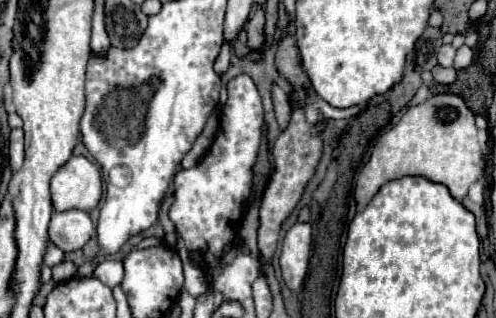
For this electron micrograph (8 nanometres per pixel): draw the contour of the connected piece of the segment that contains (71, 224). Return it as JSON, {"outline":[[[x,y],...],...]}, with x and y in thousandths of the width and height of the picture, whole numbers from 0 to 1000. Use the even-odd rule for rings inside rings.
{"outline":[[[133,660],[105,673],[97,736],[101,761],[137,799],[161,786],[194,736],[194,723],[177,667]]]}

